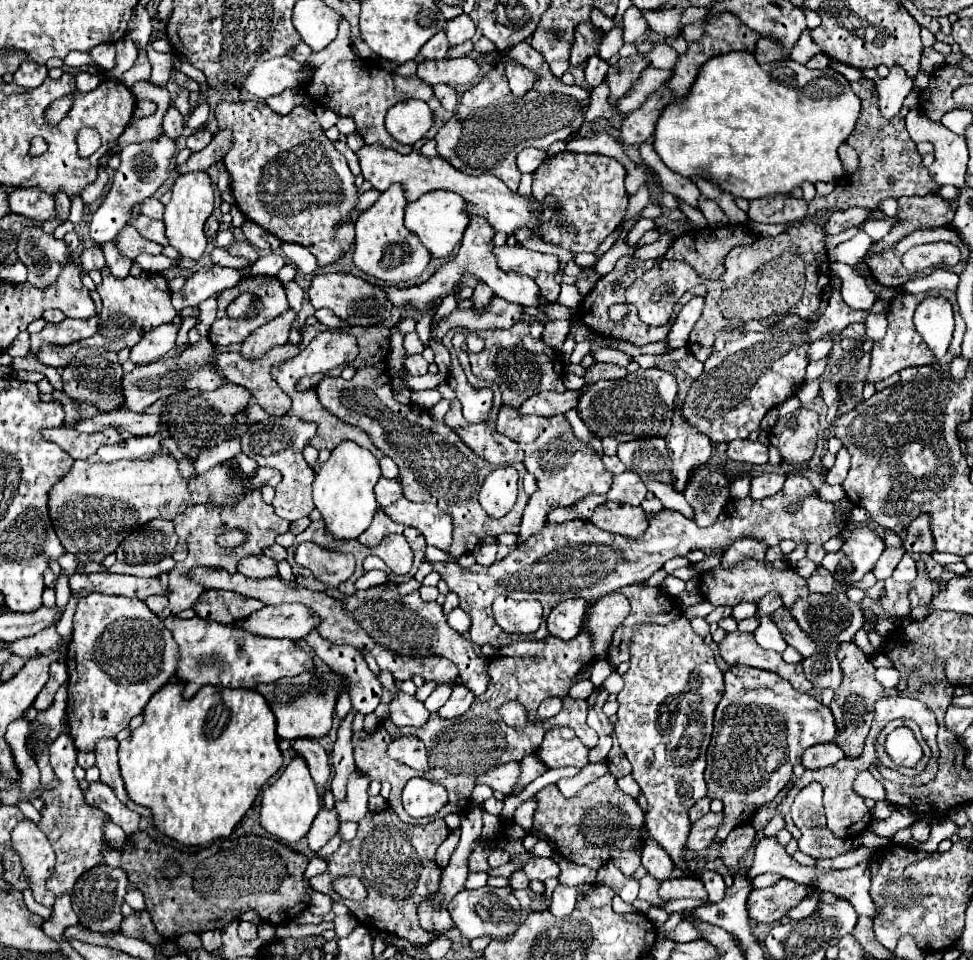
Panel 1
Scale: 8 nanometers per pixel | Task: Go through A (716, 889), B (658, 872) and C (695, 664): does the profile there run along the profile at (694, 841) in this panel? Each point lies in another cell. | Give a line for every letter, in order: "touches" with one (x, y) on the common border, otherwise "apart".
A: apart
B: apart
C: touches (687, 837)

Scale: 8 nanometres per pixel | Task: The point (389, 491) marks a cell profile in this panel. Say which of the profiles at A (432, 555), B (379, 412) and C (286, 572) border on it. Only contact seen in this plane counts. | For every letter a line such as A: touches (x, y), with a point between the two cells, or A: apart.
A: apart
B: touches (401, 486)
C: apart

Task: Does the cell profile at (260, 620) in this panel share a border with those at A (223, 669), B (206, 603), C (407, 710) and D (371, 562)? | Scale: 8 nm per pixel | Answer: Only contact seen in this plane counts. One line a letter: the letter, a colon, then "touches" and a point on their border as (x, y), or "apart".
A: touches (262, 636)
B: touches (246, 616)
C: apart
D: apart

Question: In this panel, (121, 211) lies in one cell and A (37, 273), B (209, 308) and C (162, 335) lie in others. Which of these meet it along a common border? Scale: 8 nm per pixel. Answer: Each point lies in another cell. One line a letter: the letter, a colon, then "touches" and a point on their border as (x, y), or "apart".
A: apart
B: apart
C: apart

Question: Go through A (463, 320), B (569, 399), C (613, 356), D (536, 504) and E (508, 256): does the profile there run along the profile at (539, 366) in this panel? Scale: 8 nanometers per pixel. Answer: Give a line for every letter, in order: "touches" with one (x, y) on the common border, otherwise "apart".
A: touches (499, 328)
B: touches (540, 392)
C: apart
D: touches (510, 405)
E: apart

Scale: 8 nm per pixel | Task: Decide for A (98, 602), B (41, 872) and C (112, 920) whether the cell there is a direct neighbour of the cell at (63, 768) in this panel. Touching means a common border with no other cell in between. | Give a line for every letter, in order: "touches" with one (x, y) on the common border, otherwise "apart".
A: touches (73, 743)
B: touches (54, 859)
C: touches (83, 873)

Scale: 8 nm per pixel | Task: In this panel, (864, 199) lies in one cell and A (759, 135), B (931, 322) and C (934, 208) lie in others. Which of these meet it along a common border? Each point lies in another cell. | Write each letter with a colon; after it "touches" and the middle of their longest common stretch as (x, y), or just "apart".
A: touches (860, 110)
B: apart
C: touches (917, 195)

